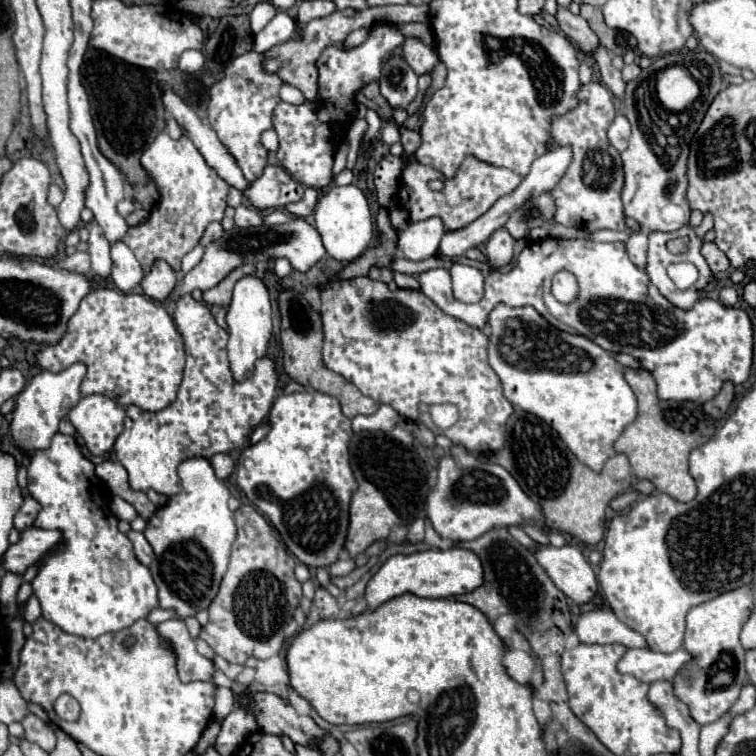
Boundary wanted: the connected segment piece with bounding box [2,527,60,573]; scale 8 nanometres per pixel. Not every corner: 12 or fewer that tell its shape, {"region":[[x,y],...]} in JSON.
{"region":[[28,527],[2,557],[4,571],[24,573],[60,541],[60,531]]}

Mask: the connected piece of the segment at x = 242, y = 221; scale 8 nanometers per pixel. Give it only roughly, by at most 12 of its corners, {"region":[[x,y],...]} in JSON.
{"region":[[248,205],[236,207],[238,227],[258,227],[262,217]]}

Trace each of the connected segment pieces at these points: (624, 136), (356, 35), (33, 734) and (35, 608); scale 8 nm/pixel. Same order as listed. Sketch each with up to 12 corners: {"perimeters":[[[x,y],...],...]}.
{"perimeters":[[[618,115],[608,129],[612,147],[624,151],[630,123]],[[370,29],[350,33],[344,47],[356,47],[364,43]],[[36,715],[22,719],[24,737],[46,753],[56,747],[56,735]],[[32,597],[24,605],[24,619],[34,623],[42,615],[38,599]]]}

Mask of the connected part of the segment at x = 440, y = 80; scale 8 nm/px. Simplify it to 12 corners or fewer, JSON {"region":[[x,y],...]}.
{"region":[[440,61],[432,71],[432,85],[426,95],[430,97],[446,81],[446,65]]}

